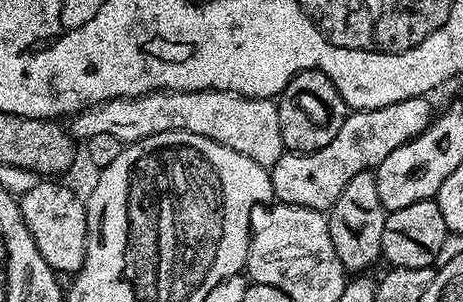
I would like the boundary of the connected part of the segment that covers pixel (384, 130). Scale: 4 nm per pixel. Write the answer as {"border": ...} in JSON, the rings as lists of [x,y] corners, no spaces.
{"border":[[[410,97],[401,103],[389,103],[389,107],[360,109],[347,116],[345,123],[341,123],[341,131],[337,131],[325,147],[312,153],[285,151],[269,169],[274,200],[284,205],[330,210],[353,175],[378,169],[385,155],[397,151],[397,147],[409,143],[430,127],[433,112],[429,102],[427,97]]]}

